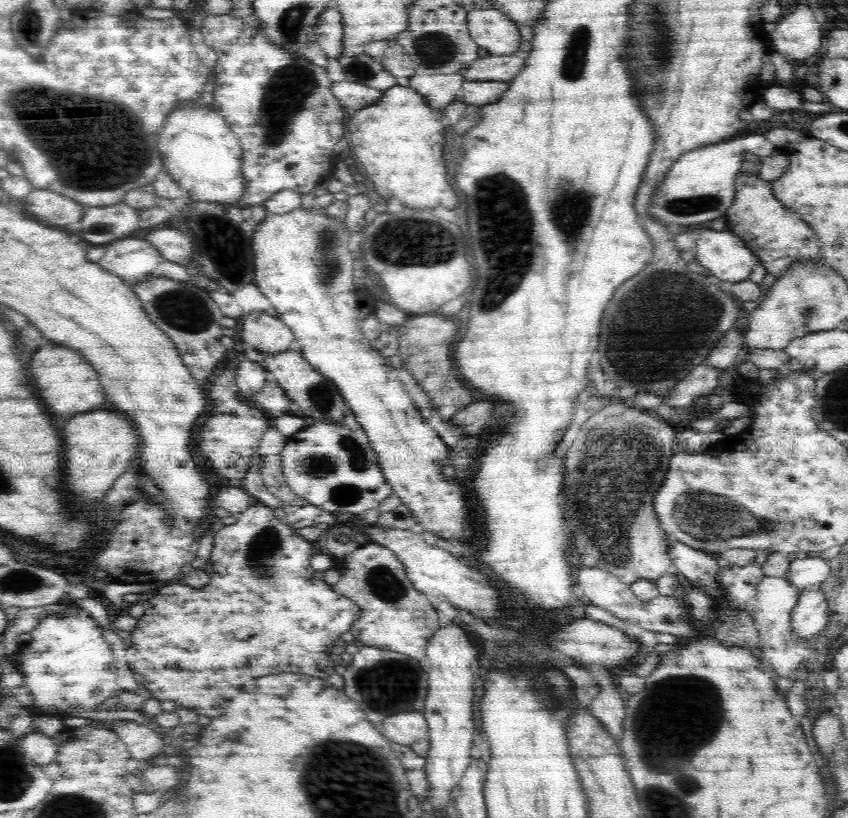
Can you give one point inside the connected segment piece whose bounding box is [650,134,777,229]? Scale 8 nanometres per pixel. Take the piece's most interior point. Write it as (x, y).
(701, 186)

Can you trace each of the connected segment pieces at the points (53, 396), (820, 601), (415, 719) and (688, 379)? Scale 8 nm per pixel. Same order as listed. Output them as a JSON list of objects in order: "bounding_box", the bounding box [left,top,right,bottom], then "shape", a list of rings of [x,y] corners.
[{"bounding_box":[30,346,104,420],"shape":[[[60,346],[40,348],[30,362],[30,374],[32,374],[36,396],[44,402],[48,412],[62,416],[64,420],[82,412],[96,410],[104,404],[104,392],[102,392],[98,374],[74,350],[60,348]]]},{"bounding_box":[791,589,828,650],"shape":[[[802,589],[800,596],[798,596],[798,602],[792,610],[791,625],[793,634],[808,640],[811,647],[816,650],[816,644],[812,638],[818,636],[826,628],[828,617],[828,603],[822,590],[805,591]]]},{"bounding_box":[378,712,428,747],"shape":[[[400,712],[382,722],[378,728],[393,743],[409,747],[421,738],[428,738],[428,723],[421,712]]]},{"bounding_box":[664,364,721,408],"shape":[[[706,364],[694,368],[690,376],[683,376],[670,394],[664,394],[664,403],[677,408],[694,405],[702,396],[710,394],[718,386],[721,372],[721,369]]]}]

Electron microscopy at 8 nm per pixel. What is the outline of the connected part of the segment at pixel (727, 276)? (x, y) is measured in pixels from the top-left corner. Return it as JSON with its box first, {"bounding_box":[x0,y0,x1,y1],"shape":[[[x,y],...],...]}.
{"bounding_box":[694,230,759,283],"shape":[[[703,230],[694,248],[696,268],[715,281],[738,283],[748,280],[759,260],[732,231]]]}

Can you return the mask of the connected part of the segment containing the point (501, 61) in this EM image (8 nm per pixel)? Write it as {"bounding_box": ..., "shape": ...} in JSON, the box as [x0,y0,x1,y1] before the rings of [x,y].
{"bounding_box":[463,54,524,82],"shape":[[[489,54],[467,65],[463,77],[466,81],[498,80],[506,82],[518,74],[522,64],[524,64],[524,60],[518,56],[512,56],[512,54]]]}

